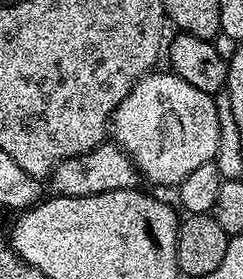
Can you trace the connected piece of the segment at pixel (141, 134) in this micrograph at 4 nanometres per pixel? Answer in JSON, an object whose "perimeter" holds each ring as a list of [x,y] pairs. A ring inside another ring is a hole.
{"perimeter":[[[153,70],[137,82],[126,94],[126,98],[116,107],[110,121],[110,136],[121,151],[135,164],[136,170],[144,180],[152,184],[172,184],[179,186],[186,178],[186,174],[198,170],[198,166],[210,164],[215,161],[216,152],[220,149],[221,109],[216,109],[216,104],[209,93],[190,86],[190,82],[182,82],[175,72],[171,70]]]}

